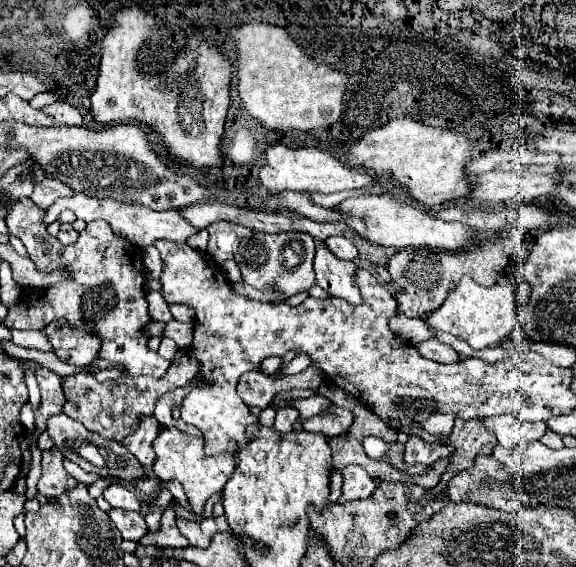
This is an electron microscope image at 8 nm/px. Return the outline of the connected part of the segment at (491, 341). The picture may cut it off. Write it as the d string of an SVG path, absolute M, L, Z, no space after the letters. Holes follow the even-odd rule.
M465 278L459 286L445 298L445 304L429 316L429 326L433 330L449 332L459 340L465 340L471 348L483 350L489 346L499 346L503 340L511 338L519 324L519 304L529 300L529 286L517 282L515 278L507 282L497 282L493 286L479 286ZM521 290L521 296L519 296Z

